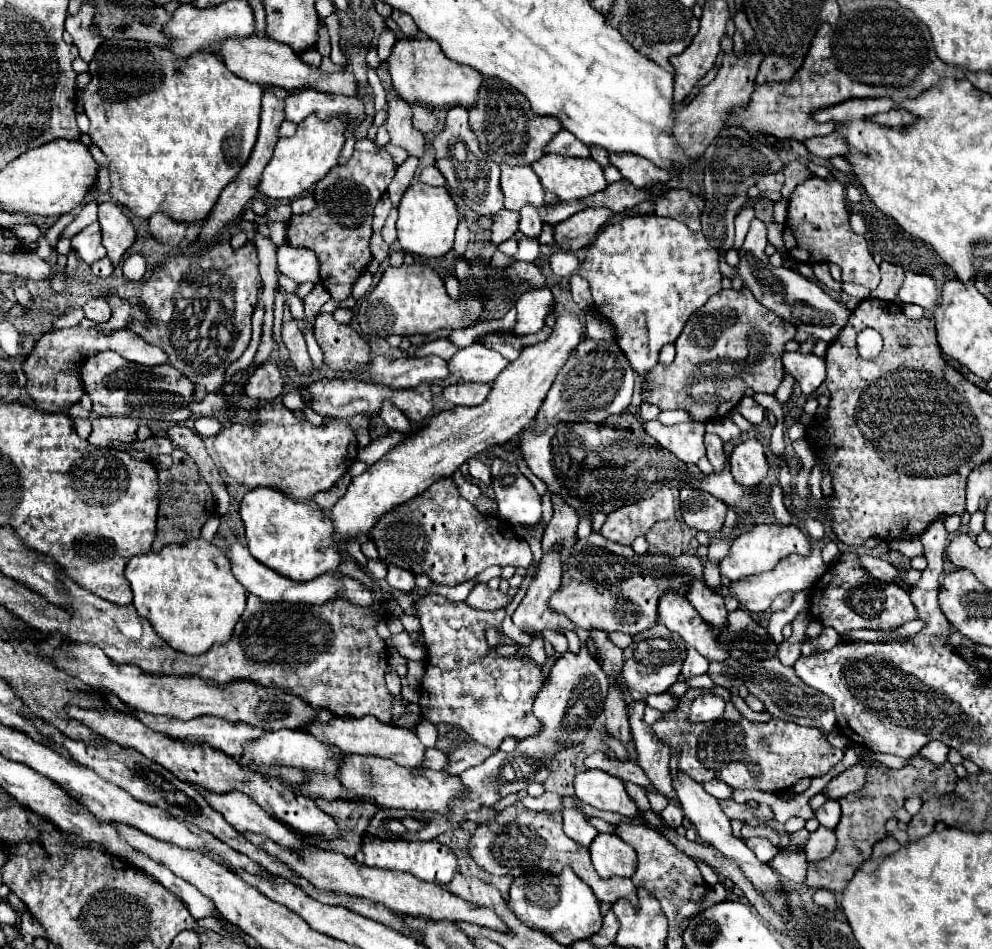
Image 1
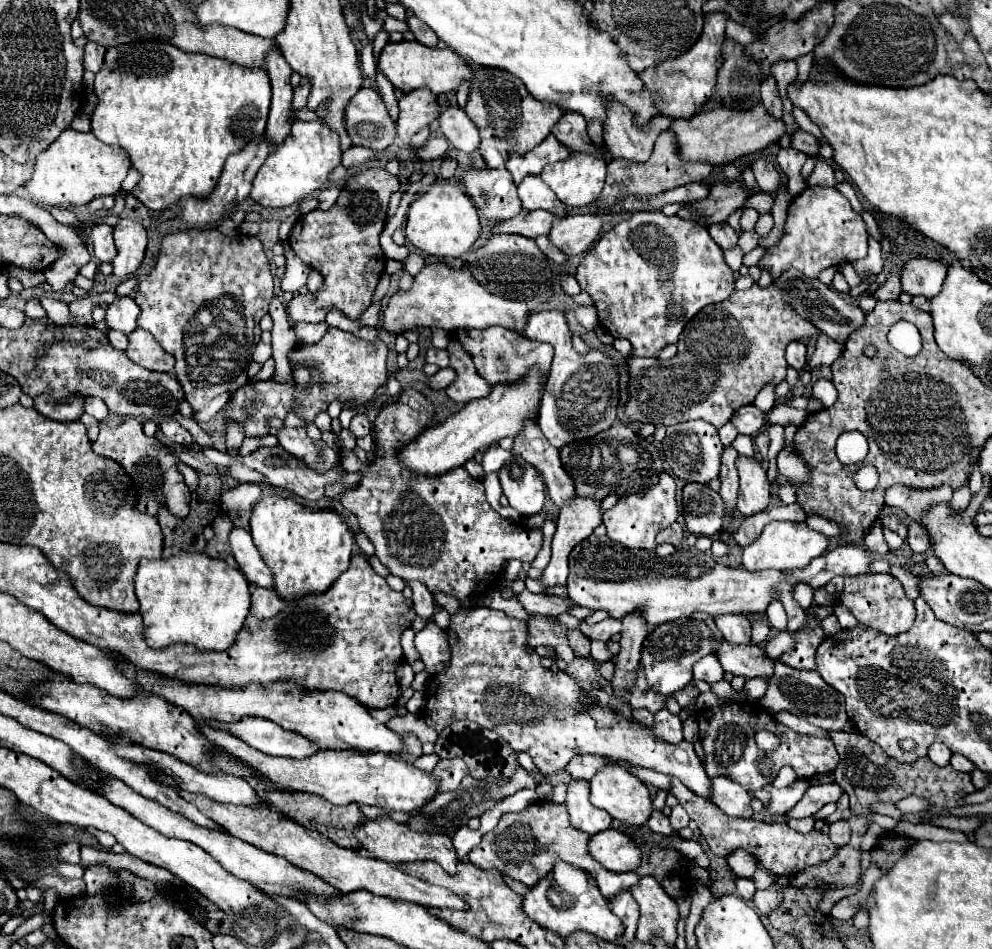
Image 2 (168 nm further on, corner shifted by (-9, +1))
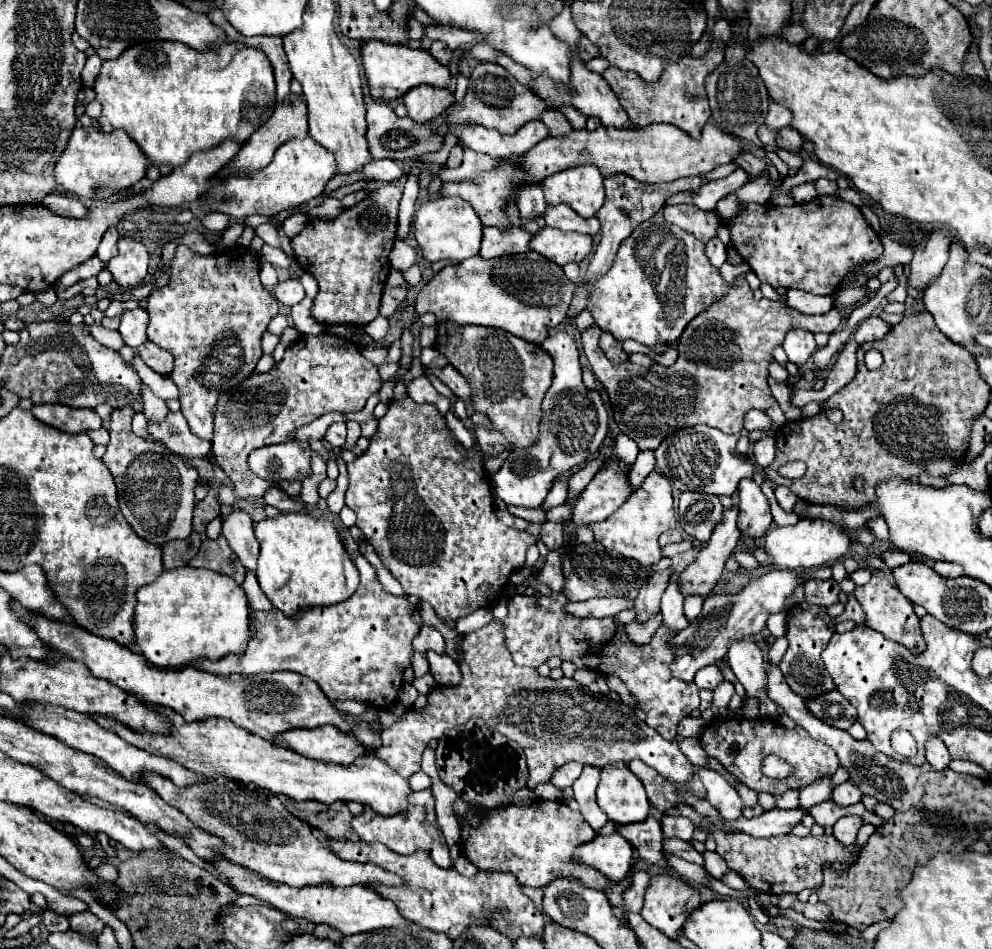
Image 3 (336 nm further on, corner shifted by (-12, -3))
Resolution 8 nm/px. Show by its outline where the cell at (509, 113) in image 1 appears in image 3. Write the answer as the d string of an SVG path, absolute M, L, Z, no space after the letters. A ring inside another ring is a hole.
M478 63L468 79L468 91L460 103L448 107L448 125L484 125L488 129L498 129L504 135L516 133L530 119L536 121L546 111L544 101L528 91L520 81L516 81L498 63Z

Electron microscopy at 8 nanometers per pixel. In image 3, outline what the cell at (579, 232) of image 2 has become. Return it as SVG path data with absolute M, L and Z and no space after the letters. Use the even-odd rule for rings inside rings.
M544 227L530 241L530 251L540 253L542 257L554 261L556 265L580 263L592 249L592 237L580 233L564 233L558 229Z

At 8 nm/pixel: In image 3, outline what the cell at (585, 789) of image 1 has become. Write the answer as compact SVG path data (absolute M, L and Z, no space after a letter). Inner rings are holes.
M626 763L606 765L598 785L598 805L614 823L638 823L648 817L648 797L642 781Z

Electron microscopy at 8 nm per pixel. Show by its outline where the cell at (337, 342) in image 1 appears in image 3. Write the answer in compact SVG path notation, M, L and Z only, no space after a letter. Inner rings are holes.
M320 333L320 335L298 337L298 341L294 341L294 345L286 349L284 359L276 363L268 373L252 373L240 385L236 385L228 395L220 395L216 403L216 413L214 413L214 455L218 459L220 469L232 481L236 495L242 499L264 497L264 493L272 487L280 487L286 495L292 495L292 497L300 495L300 481L266 481L256 477L248 467L250 451L258 447L268 447L274 443L286 443L294 439L294 433L298 427L308 425L326 413L362 411L366 405L366 399L378 389L380 389L378 367L360 355L356 343L346 341L344 337L338 337L332 333Z

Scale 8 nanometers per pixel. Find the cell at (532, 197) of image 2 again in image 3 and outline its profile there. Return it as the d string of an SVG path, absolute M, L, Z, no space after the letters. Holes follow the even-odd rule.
M568 205L548 207L544 221L548 227L560 229L560 231L576 231L576 233L584 233L584 235L592 235L592 237L600 231L600 221L596 217L584 219L576 211L572 211Z

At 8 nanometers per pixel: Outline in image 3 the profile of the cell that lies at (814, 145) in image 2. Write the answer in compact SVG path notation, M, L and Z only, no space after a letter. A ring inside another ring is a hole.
M784 127L776 133L776 145L780 149L786 149L786 151L792 151L792 153L798 153L798 147L802 147L802 137L798 137L798 131L790 129L790 127Z

